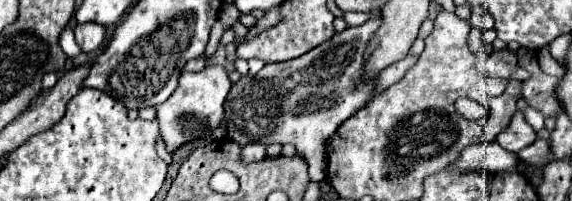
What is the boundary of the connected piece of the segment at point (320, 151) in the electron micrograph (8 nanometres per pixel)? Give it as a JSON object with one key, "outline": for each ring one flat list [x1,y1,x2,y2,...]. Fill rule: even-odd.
{"outline":[[380,17,368,19,360,27,346,27,342,33,336,33,332,39,326,43,314,47,312,51,304,53,298,59,290,59,284,63,268,63,256,73,254,77,244,75,240,77,238,83,232,85,226,103,224,103,224,119,226,119,226,129,228,137,242,147,248,143,262,143,262,145,272,145,272,143,292,143,302,155,308,165,310,165,310,179,312,181,322,181,326,177,326,153,324,153,324,141,336,133,336,129,356,115,372,97,374,93,374,83,366,77,364,73,364,53,368,49,370,39,382,25]]}

